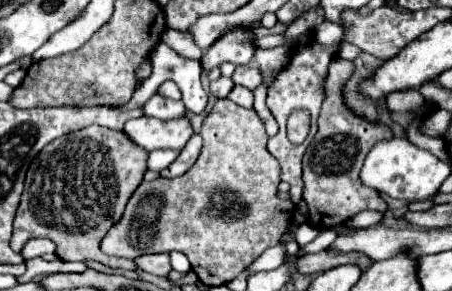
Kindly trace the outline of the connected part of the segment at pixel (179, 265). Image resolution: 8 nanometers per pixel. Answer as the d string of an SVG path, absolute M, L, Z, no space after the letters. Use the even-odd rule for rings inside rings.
M169 253L171 255L171 265L173 265L173 269L175 271L179 271L179 273L187 273L187 271L191 271L191 265L189 265L189 259L183 255L183 253Z

